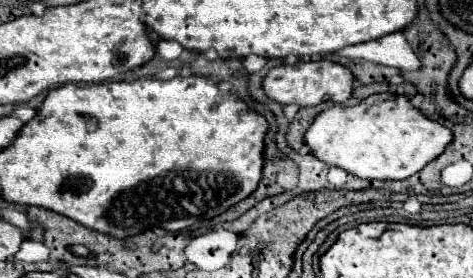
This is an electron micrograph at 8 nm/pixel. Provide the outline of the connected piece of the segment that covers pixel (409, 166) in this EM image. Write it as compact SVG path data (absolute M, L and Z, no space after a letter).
M393 93L371 95L353 107L333 105L321 111L303 135L311 155L315 155L321 163L339 167L361 179L379 181L411 177L429 161L439 157L451 139L453 133L449 129L427 119L405 95Z

